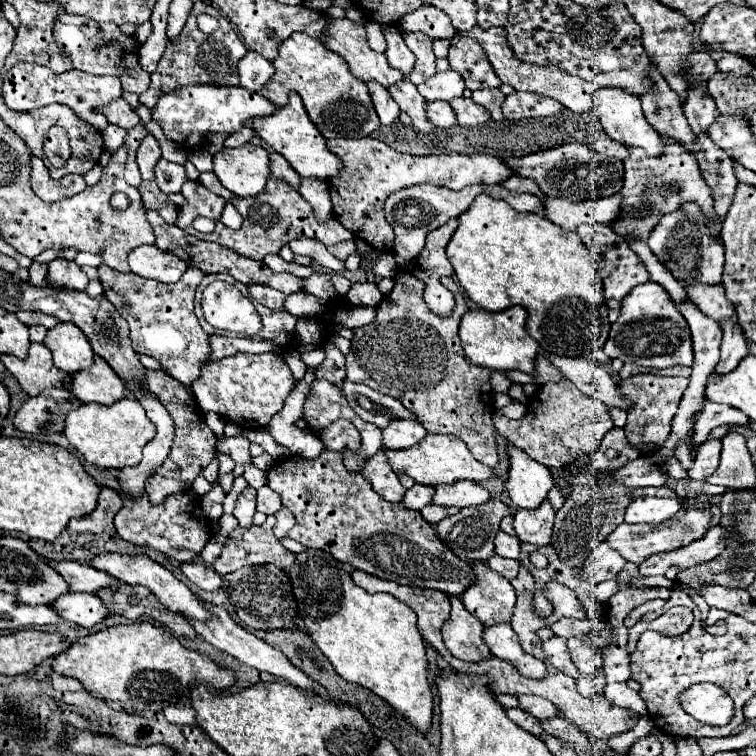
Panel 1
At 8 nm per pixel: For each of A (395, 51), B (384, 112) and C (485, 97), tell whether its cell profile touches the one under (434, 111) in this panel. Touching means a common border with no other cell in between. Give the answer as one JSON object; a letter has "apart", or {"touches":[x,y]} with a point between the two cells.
{"A":"apart","B":"apart","C":"apart"}

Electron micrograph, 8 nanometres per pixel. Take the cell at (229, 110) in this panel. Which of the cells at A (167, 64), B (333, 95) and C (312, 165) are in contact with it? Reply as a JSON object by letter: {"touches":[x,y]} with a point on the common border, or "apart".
{"A":{"touches":[194,85]},"B":{"touches":[268,99]},"C":{"touches":[263,116]}}

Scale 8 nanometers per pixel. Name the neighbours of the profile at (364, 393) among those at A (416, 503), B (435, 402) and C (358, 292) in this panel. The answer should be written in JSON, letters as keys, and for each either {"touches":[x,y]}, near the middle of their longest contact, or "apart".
{"A":"apart","B":{"touches":[385,394]},"C":"apart"}

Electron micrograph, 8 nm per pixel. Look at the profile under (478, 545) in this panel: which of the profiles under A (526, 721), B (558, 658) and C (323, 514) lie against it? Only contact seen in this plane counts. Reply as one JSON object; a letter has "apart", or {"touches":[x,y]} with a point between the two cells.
{"A":"apart","B":"apart","C":{"touches":[449,548]}}

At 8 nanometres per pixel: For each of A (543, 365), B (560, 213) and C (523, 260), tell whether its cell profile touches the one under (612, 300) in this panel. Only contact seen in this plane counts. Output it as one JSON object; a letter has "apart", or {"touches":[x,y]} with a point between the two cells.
{"A":"apart","B":{"touches":[591,223]},"C":{"touches":[603,294]}}

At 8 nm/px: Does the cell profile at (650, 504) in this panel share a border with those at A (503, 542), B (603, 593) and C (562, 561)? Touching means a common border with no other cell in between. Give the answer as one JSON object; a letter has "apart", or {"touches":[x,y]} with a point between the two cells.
{"A":"apart","B":"apart","C":{"touches":[645,496]}}

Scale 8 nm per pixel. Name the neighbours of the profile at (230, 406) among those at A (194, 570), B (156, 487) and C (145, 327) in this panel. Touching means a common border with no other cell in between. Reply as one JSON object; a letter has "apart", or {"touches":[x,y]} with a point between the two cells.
{"A":"apart","B":{"touches":[197,403]},"C":{"touches":[199,373]}}

